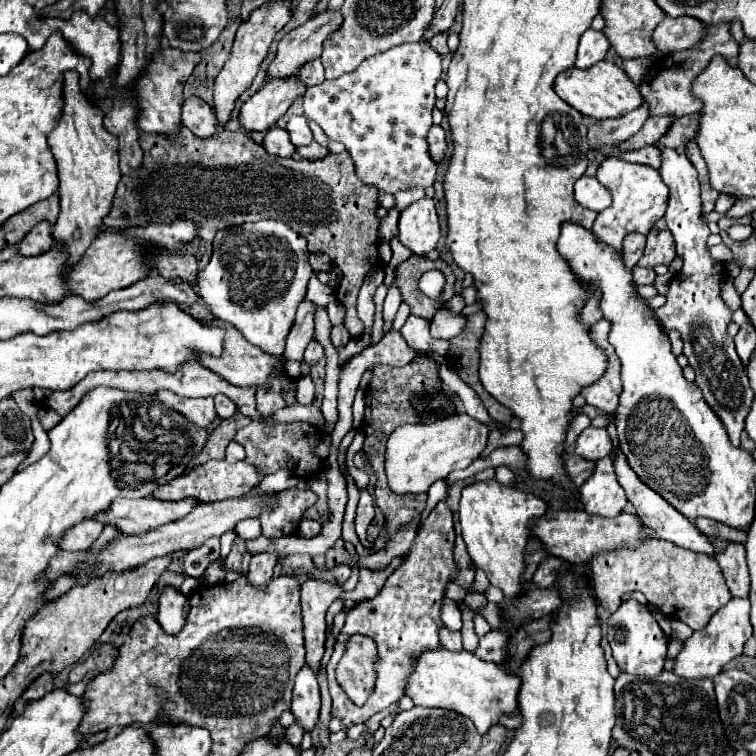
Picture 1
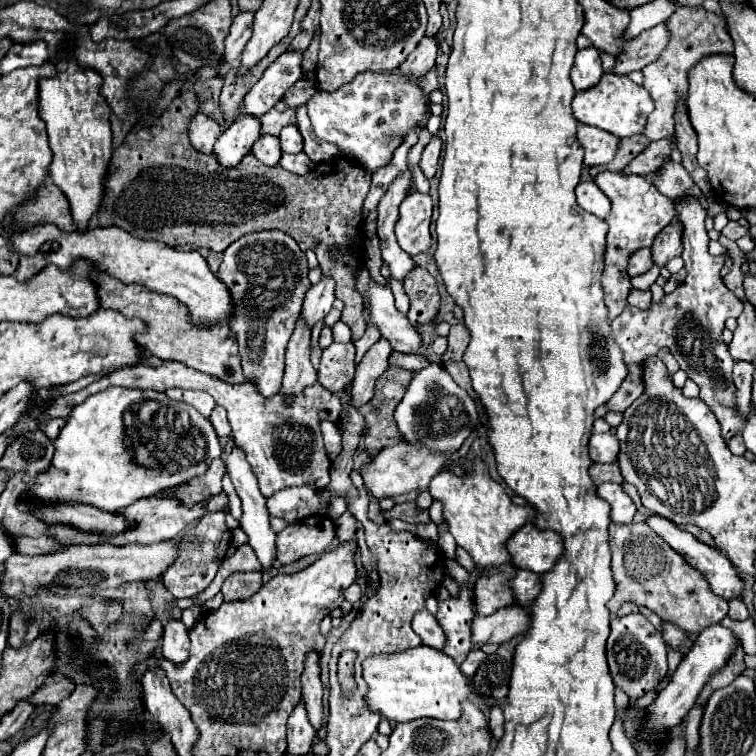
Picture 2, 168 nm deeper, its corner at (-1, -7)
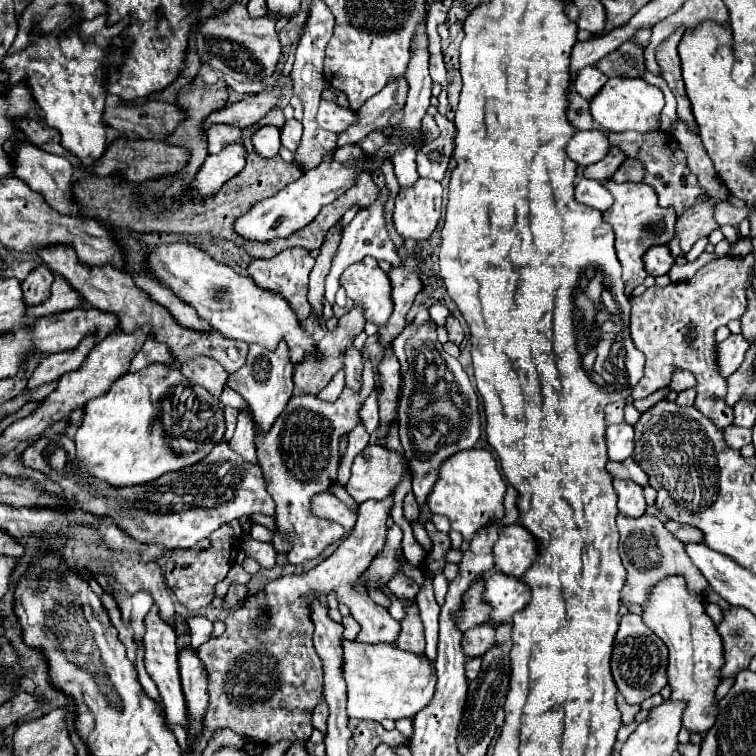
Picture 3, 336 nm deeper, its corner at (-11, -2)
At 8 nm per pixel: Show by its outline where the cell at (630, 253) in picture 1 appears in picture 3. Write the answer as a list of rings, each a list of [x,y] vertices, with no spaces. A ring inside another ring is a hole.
[[[655,245],[645,253],[643,263],[645,263],[645,271],[649,275],[657,277],[657,275],[667,275],[669,273],[669,269],[675,265],[675,257],[671,255],[667,245]]]

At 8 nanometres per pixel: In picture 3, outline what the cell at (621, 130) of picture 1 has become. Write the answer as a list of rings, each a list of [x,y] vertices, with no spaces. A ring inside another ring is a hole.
[[[601,129],[577,131],[573,139],[567,143],[567,157],[581,167],[597,163],[599,159],[603,159],[603,155],[607,155],[607,151],[609,143]]]

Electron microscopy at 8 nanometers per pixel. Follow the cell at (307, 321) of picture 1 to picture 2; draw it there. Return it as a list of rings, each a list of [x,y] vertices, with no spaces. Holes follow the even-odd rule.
[[[323,276],[323,280],[319,284],[313,284],[311,290],[307,292],[305,302],[303,302],[303,310],[301,310],[301,320],[305,322],[307,328],[313,328],[333,308],[333,300],[335,300],[333,288],[335,288],[333,278]]]

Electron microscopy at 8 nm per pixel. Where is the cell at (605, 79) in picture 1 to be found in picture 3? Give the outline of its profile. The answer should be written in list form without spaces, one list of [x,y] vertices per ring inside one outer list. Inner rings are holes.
[[[609,79],[599,95],[591,99],[591,115],[605,131],[659,131],[659,113],[665,105],[663,93],[643,79]]]

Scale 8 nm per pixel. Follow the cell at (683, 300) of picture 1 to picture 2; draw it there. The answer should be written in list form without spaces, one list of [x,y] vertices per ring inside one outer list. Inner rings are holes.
[[[679,196],[675,198],[675,208],[677,208],[677,220],[679,224],[683,226],[681,230],[681,242],[683,242],[683,254],[681,258],[685,260],[685,270],[687,270],[687,276],[685,280],[671,292],[671,294],[665,294],[663,300],[659,304],[651,304],[649,310],[639,310],[639,308],[633,308],[633,306],[627,306],[613,322],[611,322],[611,332],[613,332],[613,340],[615,344],[621,348],[623,352],[623,358],[625,358],[625,364],[627,364],[627,378],[623,380],[621,388],[605,402],[605,406],[613,412],[625,412],[633,400],[637,400],[637,396],[641,394],[643,390],[643,384],[641,384],[641,362],[651,356],[651,354],[657,354],[663,346],[669,346],[673,356],[677,358],[681,370],[687,372],[687,376],[701,388],[701,394],[699,398],[711,408],[711,412],[717,416],[719,424],[721,424],[721,434],[723,438],[729,442],[737,432],[741,432],[741,428],[745,426],[747,418],[741,414],[741,410],[737,408],[737,402],[735,402],[735,382],[733,382],[733,358],[729,354],[729,346],[723,342],[721,334],[723,334],[723,328],[725,328],[725,320],[735,316],[739,318],[739,314],[743,312],[743,302],[723,284],[723,278],[721,278],[721,266],[725,264],[723,258],[719,256],[711,256],[707,246],[709,246],[709,236],[707,236],[707,230],[705,230],[705,218],[707,218],[707,212],[705,208],[701,206],[699,198],[695,196]]]

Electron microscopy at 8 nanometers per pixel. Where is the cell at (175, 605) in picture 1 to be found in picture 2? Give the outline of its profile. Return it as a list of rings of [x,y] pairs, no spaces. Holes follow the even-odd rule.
[[[169,618],[163,632],[161,652],[171,662],[185,662],[189,658],[189,636],[187,628],[181,620]]]

